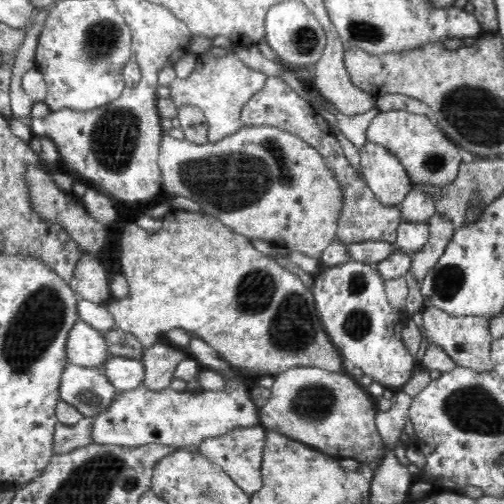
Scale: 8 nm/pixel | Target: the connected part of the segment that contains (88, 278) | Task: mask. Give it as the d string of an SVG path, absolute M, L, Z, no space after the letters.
M83 253L75 266L72 281L80 300L103 304L111 298L108 272L98 254Z

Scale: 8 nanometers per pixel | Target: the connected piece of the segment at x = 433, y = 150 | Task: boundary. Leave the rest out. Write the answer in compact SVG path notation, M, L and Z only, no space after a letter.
M378 110L376 116L371 120L366 131L366 142L378 143L389 148L399 159L402 166L409 173L410 181L414 185L434 185L443 187L456 180L462 159L460 158L460 147L448 140L444 133L426 115L412 114L406 110Z

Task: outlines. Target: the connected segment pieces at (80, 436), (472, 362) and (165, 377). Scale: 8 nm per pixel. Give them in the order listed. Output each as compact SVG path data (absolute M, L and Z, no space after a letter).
M85 417L74 425L59 423L54 432L53 450L62 455L91 445L91 426L94 418Z
M424 306L420 310L424 336L428 344L436 343L442 350L454 360L457 366L466 367L475 372L493 370L490 362L490 353L493 346L493 335L490 334L490 318L487 315L468 315L465 317L452 316L444 309L436 309L434 306Z
M167 341L145 347L144 354L140 358L146 369L143 384L154 392L162 392L170 388L170 382L175 379L176 366L190 356L189 351L174 350Z

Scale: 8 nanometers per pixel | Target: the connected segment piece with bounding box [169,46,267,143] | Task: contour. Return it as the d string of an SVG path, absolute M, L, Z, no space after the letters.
M212 46L197 55L195 70L188 78L176 78L169 89L177 107L193 104L203 112L209 122L209 141L213 143L243 127L242 109L258 90L262 90L266 80L262 72L246 67L232 49Z

